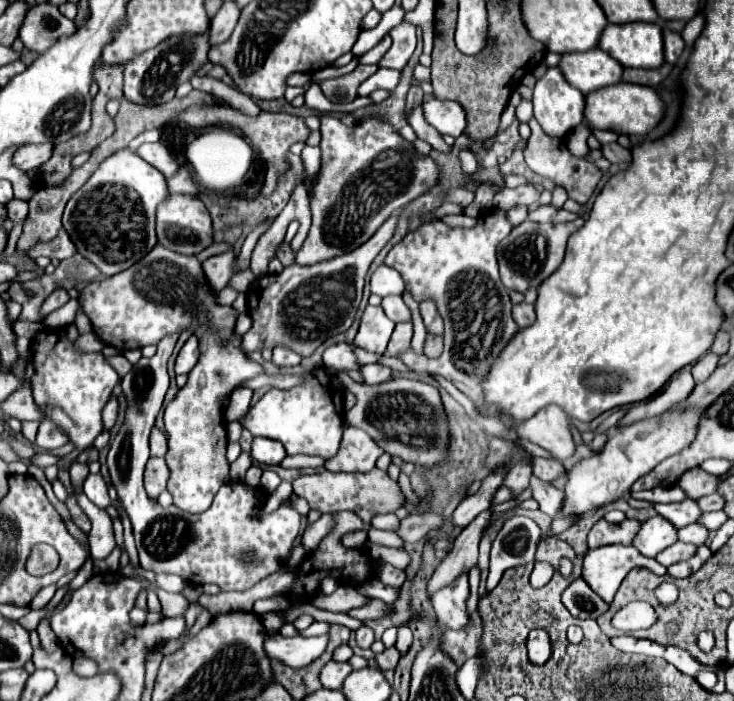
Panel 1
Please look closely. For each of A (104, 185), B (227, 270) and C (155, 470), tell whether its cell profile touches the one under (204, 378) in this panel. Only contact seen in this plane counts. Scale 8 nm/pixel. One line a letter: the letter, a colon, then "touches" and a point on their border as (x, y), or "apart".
A: touches (131, 264)
B: touches (206, 278)
C: touches (168, 470)

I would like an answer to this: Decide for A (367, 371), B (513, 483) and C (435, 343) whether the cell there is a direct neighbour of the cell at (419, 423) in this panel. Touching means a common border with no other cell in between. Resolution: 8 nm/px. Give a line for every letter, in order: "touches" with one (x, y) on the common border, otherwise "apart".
A: touches (378, 383)
B: apart
C: apart

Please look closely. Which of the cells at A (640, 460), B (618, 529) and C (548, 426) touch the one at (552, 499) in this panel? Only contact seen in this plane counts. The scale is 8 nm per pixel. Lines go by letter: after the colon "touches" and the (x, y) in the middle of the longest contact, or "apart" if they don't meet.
A: touches (561, 502)
B: apart
C: apart

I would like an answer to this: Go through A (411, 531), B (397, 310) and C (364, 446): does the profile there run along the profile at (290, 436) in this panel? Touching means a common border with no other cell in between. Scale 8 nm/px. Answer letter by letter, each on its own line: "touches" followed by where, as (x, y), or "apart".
A: apart
B: apart
C: touches (339, 446)

